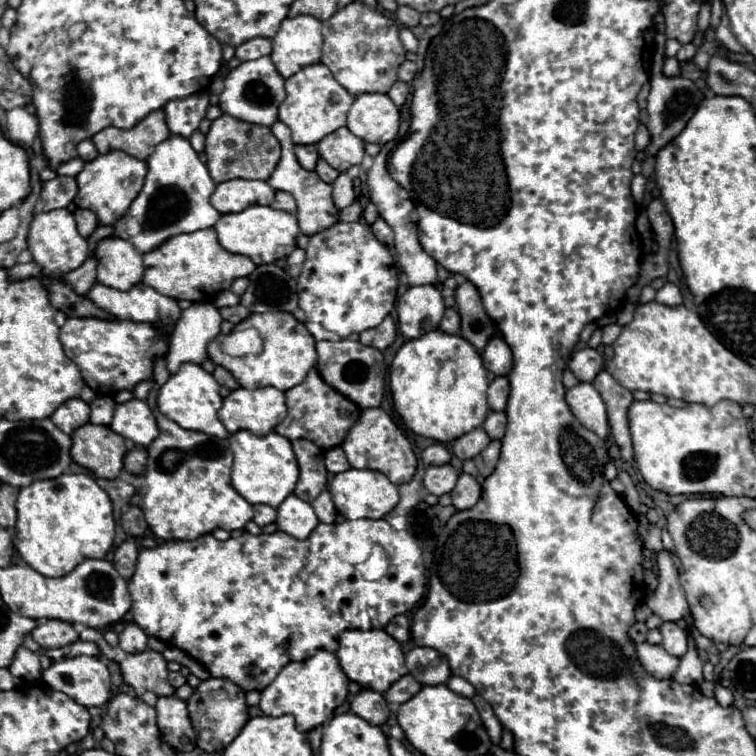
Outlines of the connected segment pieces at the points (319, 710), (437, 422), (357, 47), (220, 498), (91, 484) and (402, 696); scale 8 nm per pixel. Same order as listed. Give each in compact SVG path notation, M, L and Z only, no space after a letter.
M319 649L313 657L305 661L285 665L283 671L275 677L275 681L261 691L259 707L263 715L271 715L271 717L281 717L285 713L291 713L293 717L297 717L297 729L301 733L307 733L331 721L333 711L347 699L347 685L349 679L341 671L335 653Z
M439 329L407 341L397 351L389 367L389 385L393 405L405 425L413 433L439 443L449 443L463 433L481 427L489 413L485 397L487 371L479 353L463 337Z
M353 1L341 11L337 11L331 19L323 21L323 57L321 63L329 67L333 77L351 93L351 95L361 95L361 93L387 93L391 85L397 81L397 69L405 61L405 49L399 41L399 29L393 25L389 17L383 13L369 9L361 1Z
M157 357L154 360L155 385L147 403L159 425L159 437L147 447L147 473L139 491L147 525L163 541L193 541L211 533L213 529L243 529L253 519L253 507L231 485L231 445L227 439L181 429L177 423L161 415L157 407L157 395L169 377L165 359Z
M63 473L55 479L33 481L29 487L19 489L17 497L17 551L21 559L45 577L63 577L71 573L85 559L105 559L113 547L115 521L109 495L89 475Z
M405 675L401 677L399 681L395 681L387 691L385 691L385 697L389 703L403 703L403 701L409 701L417 691L421 689L421 685L411 677L411 675Z

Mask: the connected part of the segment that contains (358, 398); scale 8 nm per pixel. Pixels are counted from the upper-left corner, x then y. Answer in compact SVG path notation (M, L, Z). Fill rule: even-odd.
M339 339L339 341L319 341L317 355L319 355L317 369L333 389L355 401L361 409L381 405L385 391L385 361L379 349L361 345L355 339Z

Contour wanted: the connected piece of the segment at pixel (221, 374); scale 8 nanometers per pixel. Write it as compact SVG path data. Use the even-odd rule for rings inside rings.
M215 367L215 371L213 371L213 377L217 379L217 383L219 383L219 385L225 385L225 387L229 387L231 391L239 387L239 383L235 381L235 377L233 377L233 375L231 375L227 369L223 369L223 367Z

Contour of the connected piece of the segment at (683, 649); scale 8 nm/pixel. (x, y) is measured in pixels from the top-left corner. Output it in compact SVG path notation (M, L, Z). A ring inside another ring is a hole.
M663 623L659 627L663 635L661 647L673 657L683 657L687 653L687 633L677 623Z

